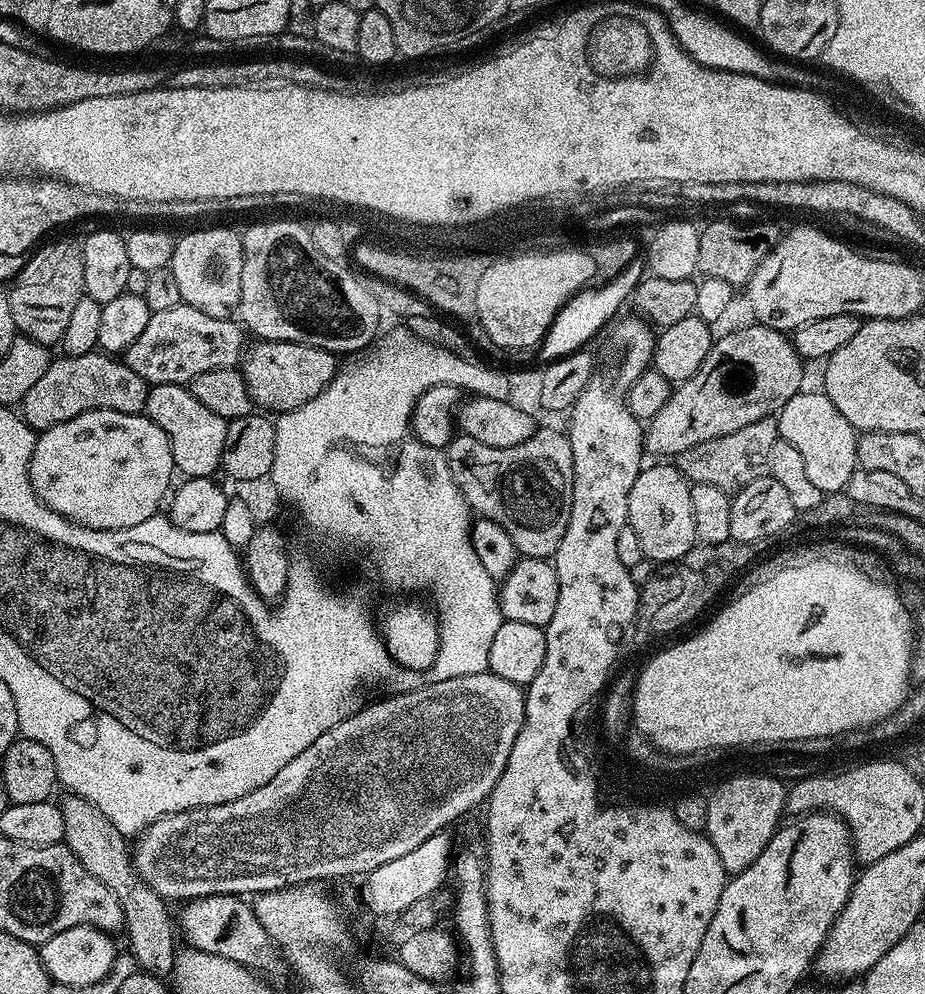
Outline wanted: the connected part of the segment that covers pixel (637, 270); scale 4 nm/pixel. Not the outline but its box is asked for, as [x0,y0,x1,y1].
[538,259,646,361]

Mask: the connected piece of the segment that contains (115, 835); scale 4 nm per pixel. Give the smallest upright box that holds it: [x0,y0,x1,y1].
[59,794,178,977]

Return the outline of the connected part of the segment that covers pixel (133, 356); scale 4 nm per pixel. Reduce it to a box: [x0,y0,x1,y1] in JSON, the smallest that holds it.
[122,302,246,386]

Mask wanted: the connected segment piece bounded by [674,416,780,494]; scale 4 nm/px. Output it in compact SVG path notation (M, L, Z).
M767 416L758 422L750 422L750 426L742 426L742 430L734 430L734 434L722 434L722 438L710 438L710 442L690 446L690 450L675 457L674 463L692 484L718 486L724 492L735 494L768 472L770 450L774 450L779 439L777 421Z

